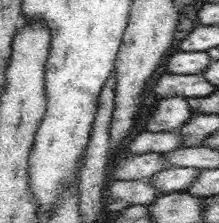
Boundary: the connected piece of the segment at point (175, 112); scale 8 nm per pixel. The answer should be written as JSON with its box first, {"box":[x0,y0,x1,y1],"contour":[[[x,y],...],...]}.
{"box":[143,96,194,132],"contour":[[[175,96],[159,100],[152,106],[151,115],[143,121],[143,129],[149,132],[177,131],[194,116],[185,97]]]}

